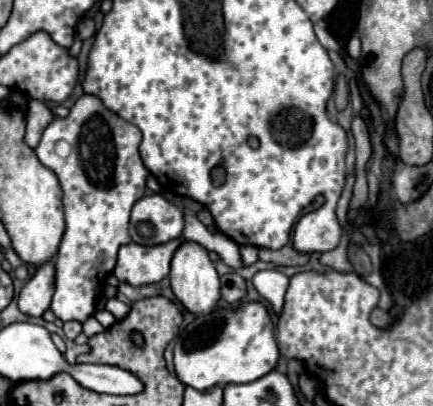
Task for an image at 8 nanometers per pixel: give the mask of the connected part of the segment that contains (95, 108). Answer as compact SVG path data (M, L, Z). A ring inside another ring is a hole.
M83 95L77 99L77 103L71 107L69 117L55 119L43 133L43 139L39 147L35 149L39 161L55 171L59 177L59 183L63 187L63 207L65 207L65 233L57 251L55 259L55 295L51 301L51 311L61 321L85 321L95 313L95 301L101 295L101 289L105 285L105 277L113 271L117 251L121 245L127 245L131 241L129 237L129 213L135 201L139 201L145 195L145 181L149 171L145 169L141 157L139 157L139 143L141 143L141 131L109 111L99 97L95 95ZM59 141L67 141L71 145L71 155L61 159L55 151L55 145Z

